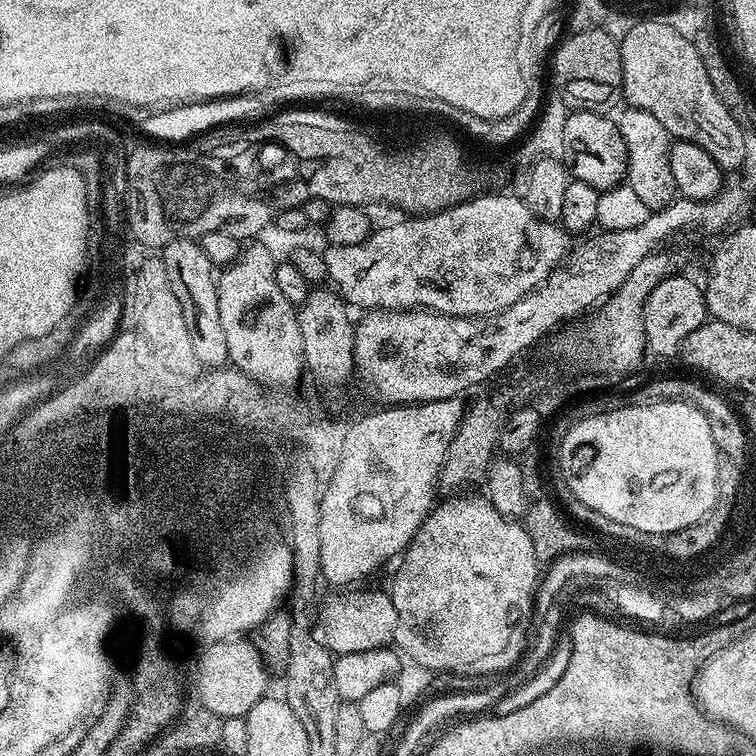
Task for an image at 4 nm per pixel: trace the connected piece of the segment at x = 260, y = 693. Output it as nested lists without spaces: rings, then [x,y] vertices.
[[[248,638],[228,642],[224,646],[211,649],[206,655],[206,666],[200,673],[200,693],[210,711],[218,716],[247,716],[254,705],[269,695],[270,673],[260,657],[260,649]]]

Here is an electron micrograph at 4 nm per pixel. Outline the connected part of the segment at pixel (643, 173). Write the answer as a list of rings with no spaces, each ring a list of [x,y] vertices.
[[[631,106],[625,109],[625,112],[618,116],[618,123],[628,155],[626,186],[634,190],[634,194],[638,194],[641,202],[646,202],[648,209],[664,208],[678,196],[674,177],[670,175],[670,146],[674,143],[673,137],[669,136],[666,126],[662,126],[662,122],[654,118],[654,114],[646,114],[646,110]]]

